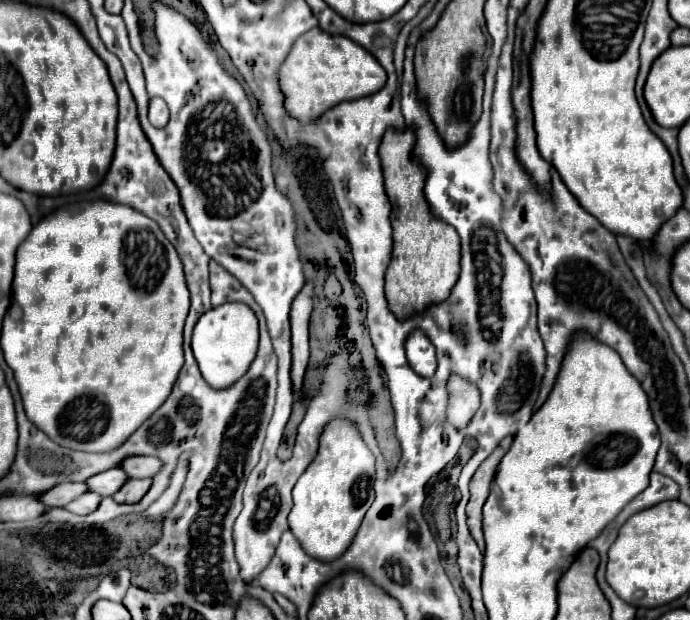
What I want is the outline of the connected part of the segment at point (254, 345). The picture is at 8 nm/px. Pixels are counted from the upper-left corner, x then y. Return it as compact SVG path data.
M232 302L212 308L204 314L192 336L192 350L198 360L198 368L212 388L228 388L238 378L242 378L252 364L258 350L258 320L252 308Z

